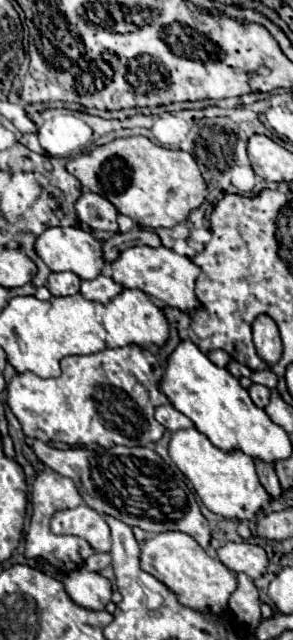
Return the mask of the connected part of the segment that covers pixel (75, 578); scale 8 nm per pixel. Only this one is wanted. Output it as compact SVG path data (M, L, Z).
M84 567L64 575L64 585L74 603L92 611L104 609L112 597L112 583L100 573L92 573Z

